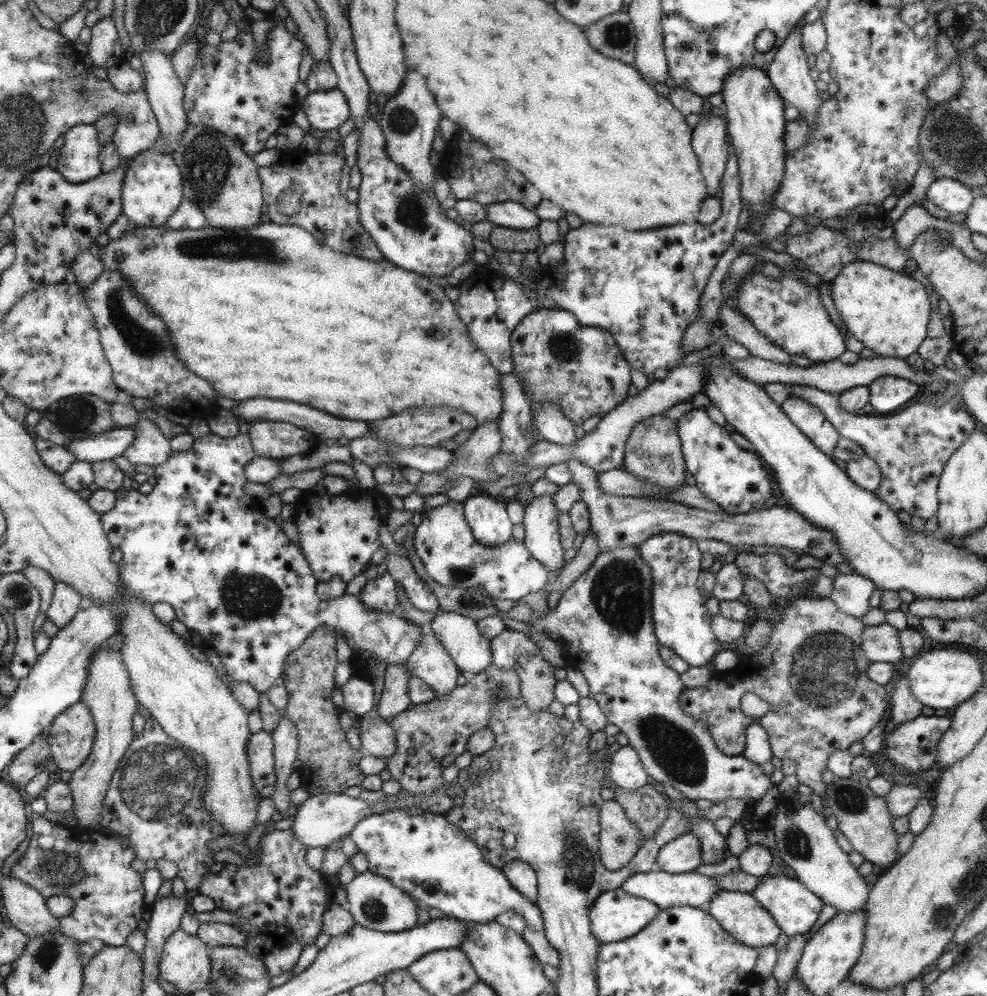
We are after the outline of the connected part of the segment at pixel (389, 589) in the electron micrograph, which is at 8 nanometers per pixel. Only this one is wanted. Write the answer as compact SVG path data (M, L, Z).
M386 571L375 580L367 580L358 593L359 601L380 617L383 613L395 612L398 607L395 585L394 577Z

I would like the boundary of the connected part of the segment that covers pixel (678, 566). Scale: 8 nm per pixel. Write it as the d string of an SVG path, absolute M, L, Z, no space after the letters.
M678 533L651 536L637 546L641 559L655 572L655 636L664 646L680 656L689 666L708 666L718 653L719 644L711 626L712 615L705 608L696 582L701 570L701 552L695 540Z

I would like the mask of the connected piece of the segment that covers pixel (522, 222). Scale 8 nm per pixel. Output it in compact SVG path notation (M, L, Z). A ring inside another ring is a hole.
M512 200L484 205L484 209L486 220L503 228L529 230L536 228L540 221L534 211L527 210Z

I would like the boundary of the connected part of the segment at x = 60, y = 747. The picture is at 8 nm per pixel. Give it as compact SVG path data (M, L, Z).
M79 701L59 715L51 726L50 754L59 771L75 772L90 758L98 733L92 710Z

